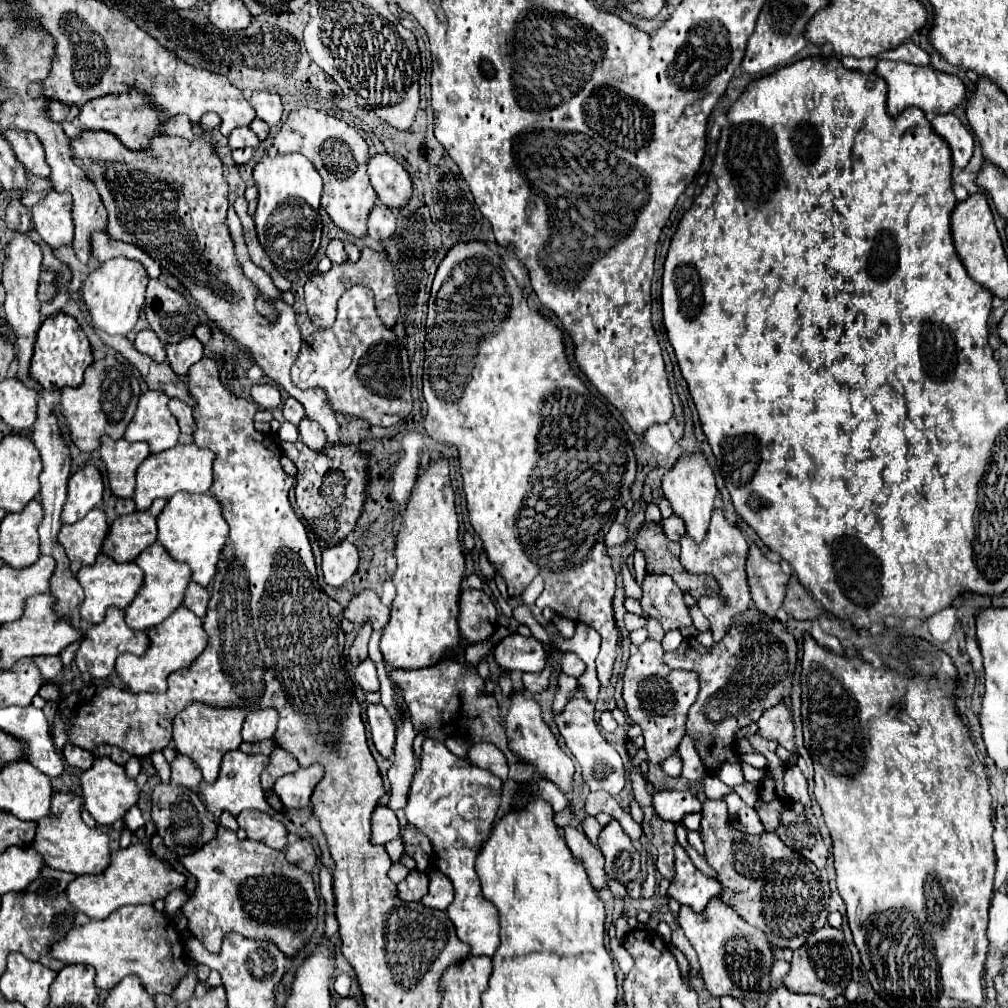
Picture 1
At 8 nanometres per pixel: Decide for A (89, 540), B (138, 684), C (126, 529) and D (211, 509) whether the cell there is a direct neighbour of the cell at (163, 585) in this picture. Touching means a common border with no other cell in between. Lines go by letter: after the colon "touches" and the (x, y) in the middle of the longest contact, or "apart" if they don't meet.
A: apart
B: touches (164, 619)
C: touches (145, 548)
D: touches (175, 560)

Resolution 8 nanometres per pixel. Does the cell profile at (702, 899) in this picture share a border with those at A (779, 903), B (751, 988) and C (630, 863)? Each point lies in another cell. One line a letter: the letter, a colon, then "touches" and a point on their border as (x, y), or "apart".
A: touches (723, 885)
B: touches (702, 909)
C: apart

